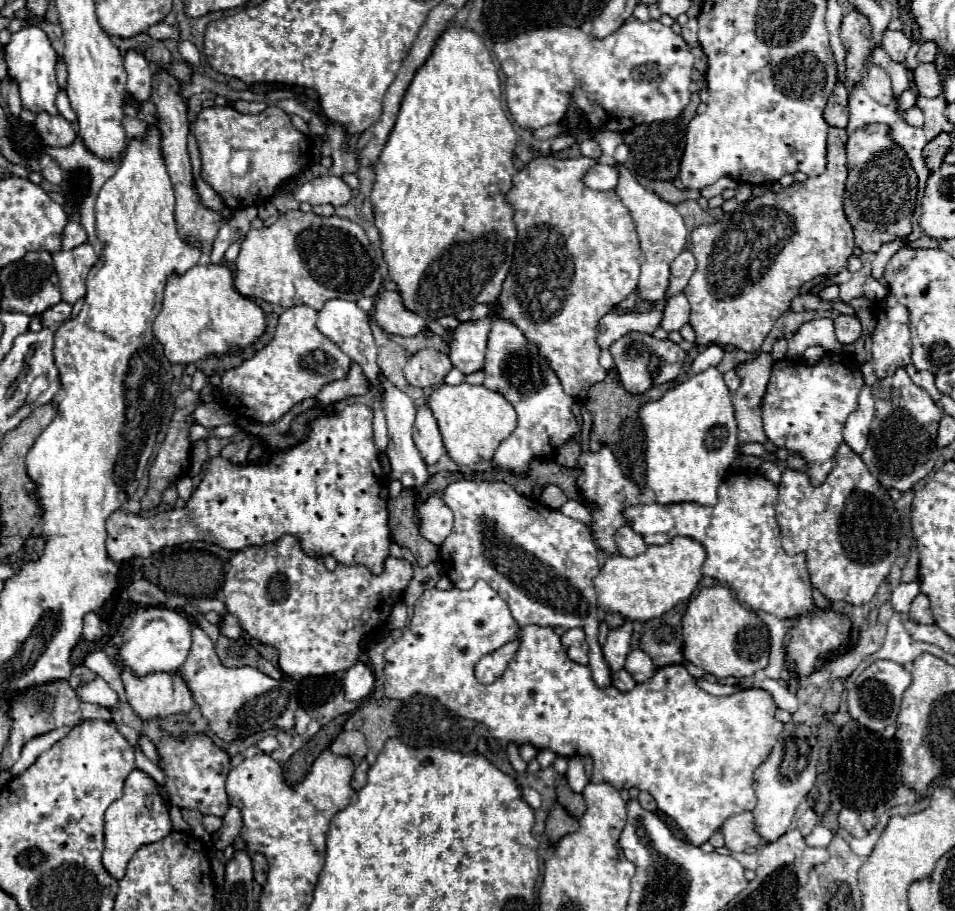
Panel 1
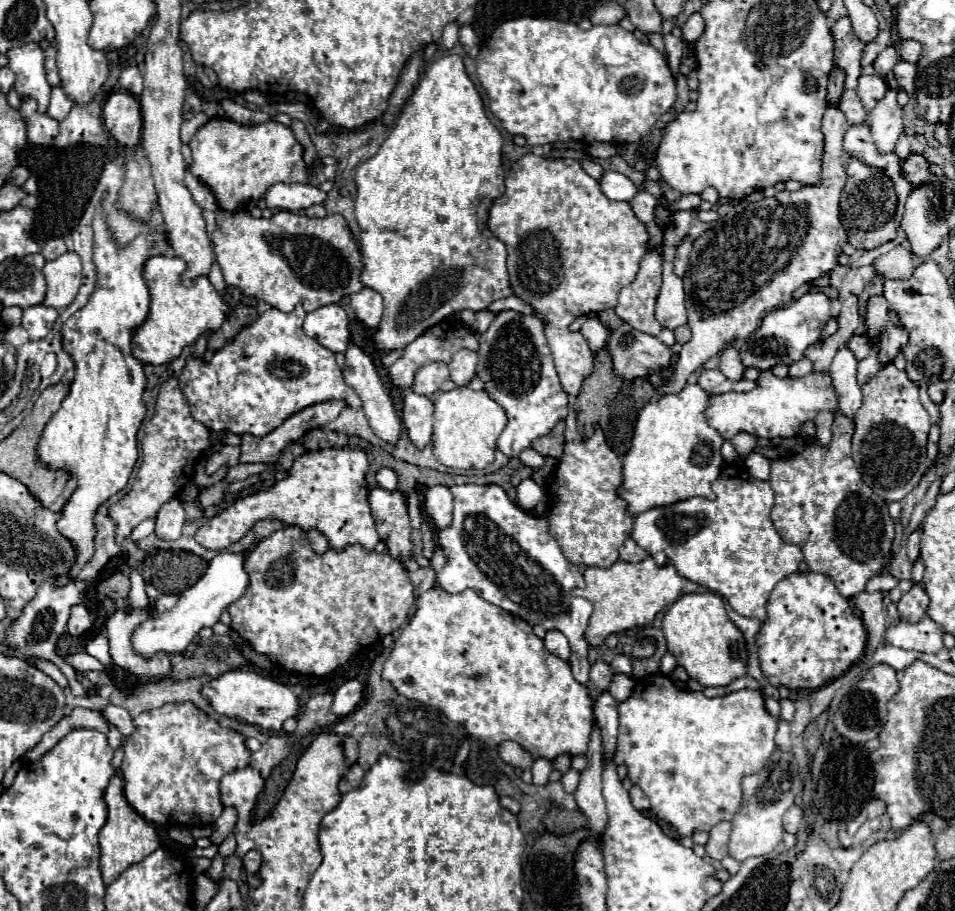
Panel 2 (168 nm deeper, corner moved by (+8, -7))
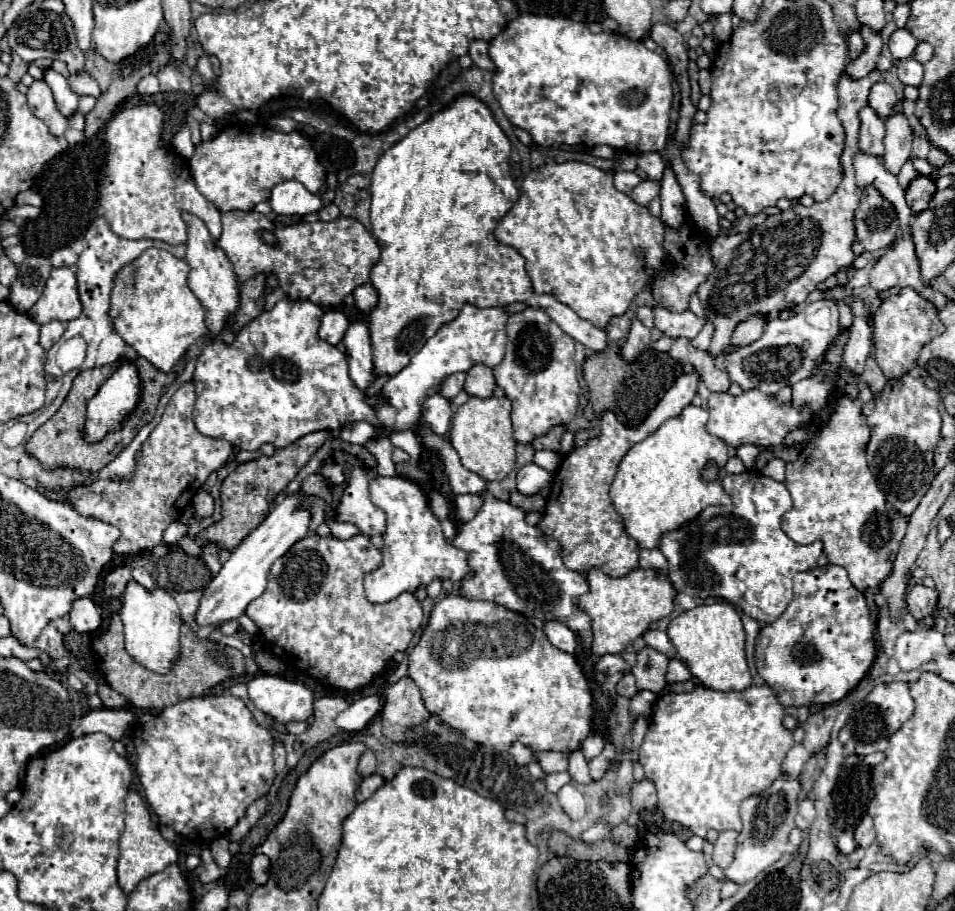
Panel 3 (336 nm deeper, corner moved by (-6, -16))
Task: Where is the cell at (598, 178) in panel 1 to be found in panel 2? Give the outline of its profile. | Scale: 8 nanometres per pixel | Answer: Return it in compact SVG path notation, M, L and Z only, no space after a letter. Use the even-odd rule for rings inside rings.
M606 171L602 175L600 189L608 199L614 199L614 201L630 201L638 193L636 185L626 175L616 171Z

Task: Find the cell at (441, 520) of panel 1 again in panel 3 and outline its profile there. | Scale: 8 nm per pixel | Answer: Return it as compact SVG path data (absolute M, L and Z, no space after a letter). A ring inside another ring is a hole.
M464 494L456 496L456 514L460 522L468 522L476 516L476 512L482 506L482 496L480 494Z

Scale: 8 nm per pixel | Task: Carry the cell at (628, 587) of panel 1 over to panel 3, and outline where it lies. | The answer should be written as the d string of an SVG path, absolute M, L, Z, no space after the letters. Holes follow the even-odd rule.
M592 568L586 574L588 592L578 598L580 608L590 616L592 622L592 654L620 654L642 636L652 622L668 616L674 608L676 588L670 580L654 570L636 568L622 578L610 578L600 568Z

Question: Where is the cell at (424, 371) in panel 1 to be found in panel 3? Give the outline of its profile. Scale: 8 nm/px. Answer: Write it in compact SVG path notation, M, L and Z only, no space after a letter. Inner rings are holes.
M456 372L456 374L452 374L452 376L446 378L446 382L442 384L440 394L446 396L448 400L452 400L462 388L464 388L464 374L462 372Z

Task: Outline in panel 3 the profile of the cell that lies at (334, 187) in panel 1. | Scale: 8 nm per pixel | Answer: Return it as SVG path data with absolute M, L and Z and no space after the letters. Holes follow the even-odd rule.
M288 180L288 182L274 186L272 194L268 198L268 204L272 206L272 210L276 214L284 214L284 216L312 214L312 212L318 212L324 206L320 196L308 192L296 180Z

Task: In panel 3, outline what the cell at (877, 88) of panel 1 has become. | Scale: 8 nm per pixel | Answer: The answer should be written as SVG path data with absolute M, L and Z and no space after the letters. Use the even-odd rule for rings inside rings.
M876 82L870 88L870 96L868 96L868 106L880 116L880 118L888 118L892 114L894 104L898 102L896 92L890 84L886 82Z

